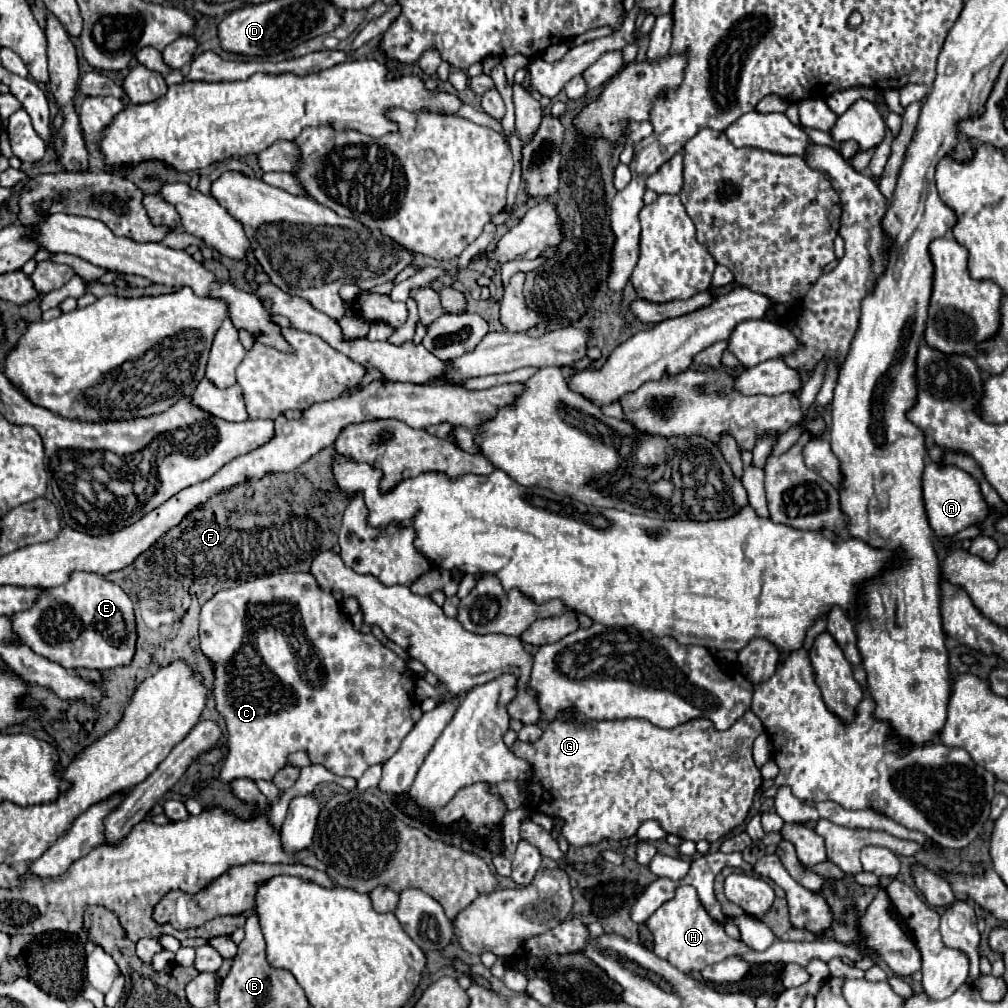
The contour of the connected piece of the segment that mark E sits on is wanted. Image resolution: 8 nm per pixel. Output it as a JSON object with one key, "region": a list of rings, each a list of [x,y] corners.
{"region":[[[75,572],[69,582],[41,590],[29,610],[11,616],[11,628],[35,654],[63,668],[107,670],[125,666],[135,654],[135,618],[131,598],[101,574]]]}

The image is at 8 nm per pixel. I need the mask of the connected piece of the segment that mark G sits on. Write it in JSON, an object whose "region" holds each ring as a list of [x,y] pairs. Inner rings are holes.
{"region":[[[747,710],[731,728],[727,730],[715,730],[713,728],[713,722],[707,720],[707,718],[693,718],[691,722],[685,722],[683,726],[677,726],[677,728],[671,728],[671,730],[663,730],[663,728],[657,728],[653,726],[651,722],[647,720],[637,720],[637,718],[629,718],[629,720],[611,720],[611,722],[585,722],[585,724],[579,724],[579,722],[561,722],[561,720],[555,720],[547,726],[547,730],[543,732],[541,740],[537,740],[535,744],[525,744],[521,740],[517,740],[511,750],[525,758],[531,766],[533,766],[533,778],[529,782],[529,800],[531,800],[531,806],[543,814],[549,814],[549,816],[557,816],[557,818],[563,818],[565,820],[565,826],[563,826],[563,836],[567,838],[569,844],[573,846],[585,846],[585,844],[597,844],[601,842],[603,838],[607,840],[621,840],[625,836],[633,836],[639,828],[641,822],[645,820],[655,820],[659,822],[659,826],[667,832],[667,834],[675,834],[683,840],[693,840],[693,842],[699,842],[699,840],[707,840],[707,842],[719,842],[725,834],[729,834],[735,826],[743,824],[747,814],[749,814],[749,808],[753,804],[753,796],[757,792],[757,788],[761,786],[763,778],[761,778],[761,772],[759,768],[755,766],[753,762],[753,742],[759,734],[763,734],[765,728],[761,724],[761,720],[751,712]]]}

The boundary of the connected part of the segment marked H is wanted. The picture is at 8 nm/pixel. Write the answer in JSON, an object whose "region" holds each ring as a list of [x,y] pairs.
{"region":[[[677,886],[673,900],[659,906],[647,919],[646,926],[653,934],[653,952],[659,958],[671,962],[681,972],[703,970],[705,966],[735,954],[747,958],[747,944],[725,934],[723,926],[717,924],[707,914],[707,910],[703,910],[703,904],[699,902],[693,886]]]}

